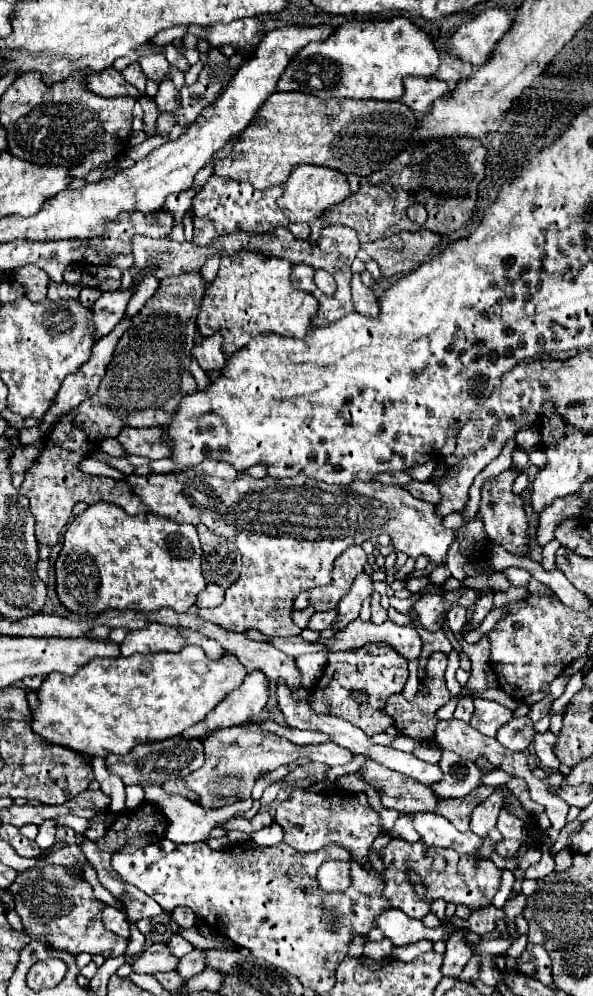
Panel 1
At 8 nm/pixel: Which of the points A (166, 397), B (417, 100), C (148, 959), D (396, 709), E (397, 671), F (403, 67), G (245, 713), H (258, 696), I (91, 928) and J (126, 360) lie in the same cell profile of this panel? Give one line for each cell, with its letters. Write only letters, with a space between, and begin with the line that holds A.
A J
B
C
D
E
F
G H
I

